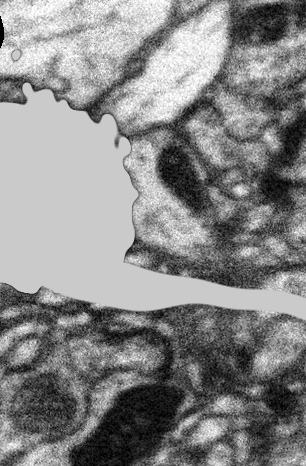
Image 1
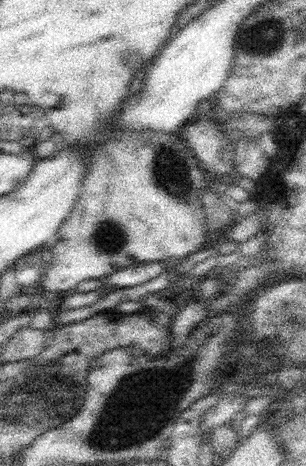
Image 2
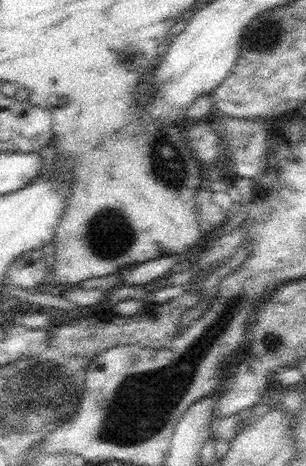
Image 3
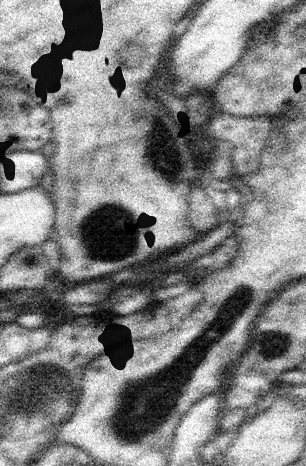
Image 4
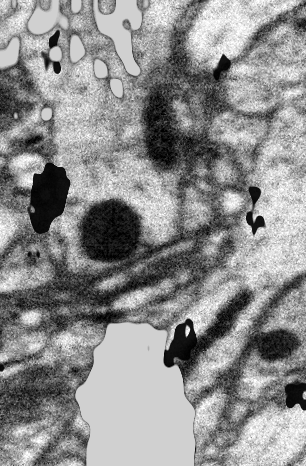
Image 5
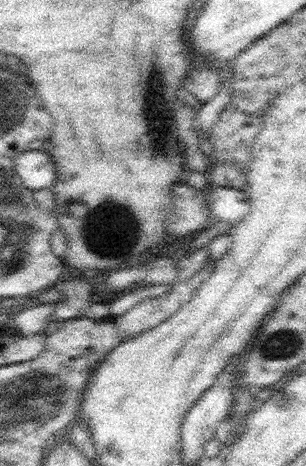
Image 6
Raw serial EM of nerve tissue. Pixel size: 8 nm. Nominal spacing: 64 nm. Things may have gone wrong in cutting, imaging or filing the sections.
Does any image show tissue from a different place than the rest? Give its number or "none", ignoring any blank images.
none

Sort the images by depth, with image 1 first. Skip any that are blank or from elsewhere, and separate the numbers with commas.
1, 2, 3, 4, 5, 6

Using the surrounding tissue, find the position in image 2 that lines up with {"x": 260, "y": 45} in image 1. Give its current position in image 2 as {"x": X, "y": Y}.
{"x": 257, "y": 58}

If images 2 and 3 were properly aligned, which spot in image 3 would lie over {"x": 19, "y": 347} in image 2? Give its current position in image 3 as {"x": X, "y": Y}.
{"x": 19, "y": 347}

